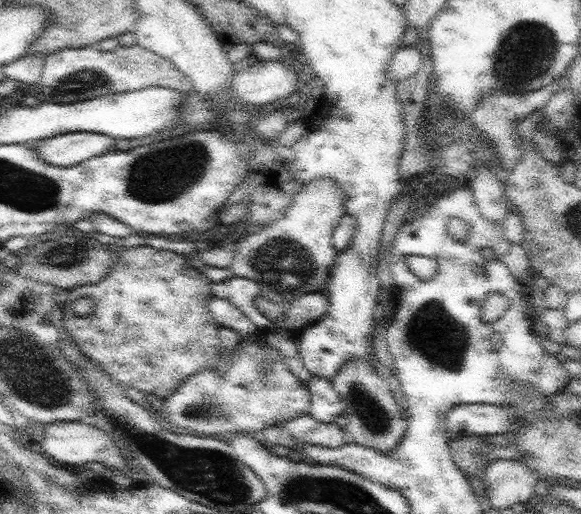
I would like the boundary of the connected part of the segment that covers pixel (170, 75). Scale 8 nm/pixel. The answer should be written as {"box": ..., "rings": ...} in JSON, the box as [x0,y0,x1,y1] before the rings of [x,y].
{"box":[41,44,194,104],"rings":[[[138,44],[132,47],[118,46],[113,51],[106,52],[101,51],[98,45],[87,45],[80,49],[66,48],[51,53],[44,62],[41,84],[46,101],[58,104],[86,101],[106,94],[144,88],[179,89],[185,94],[194,90],[192,80],[173,61]]]}

